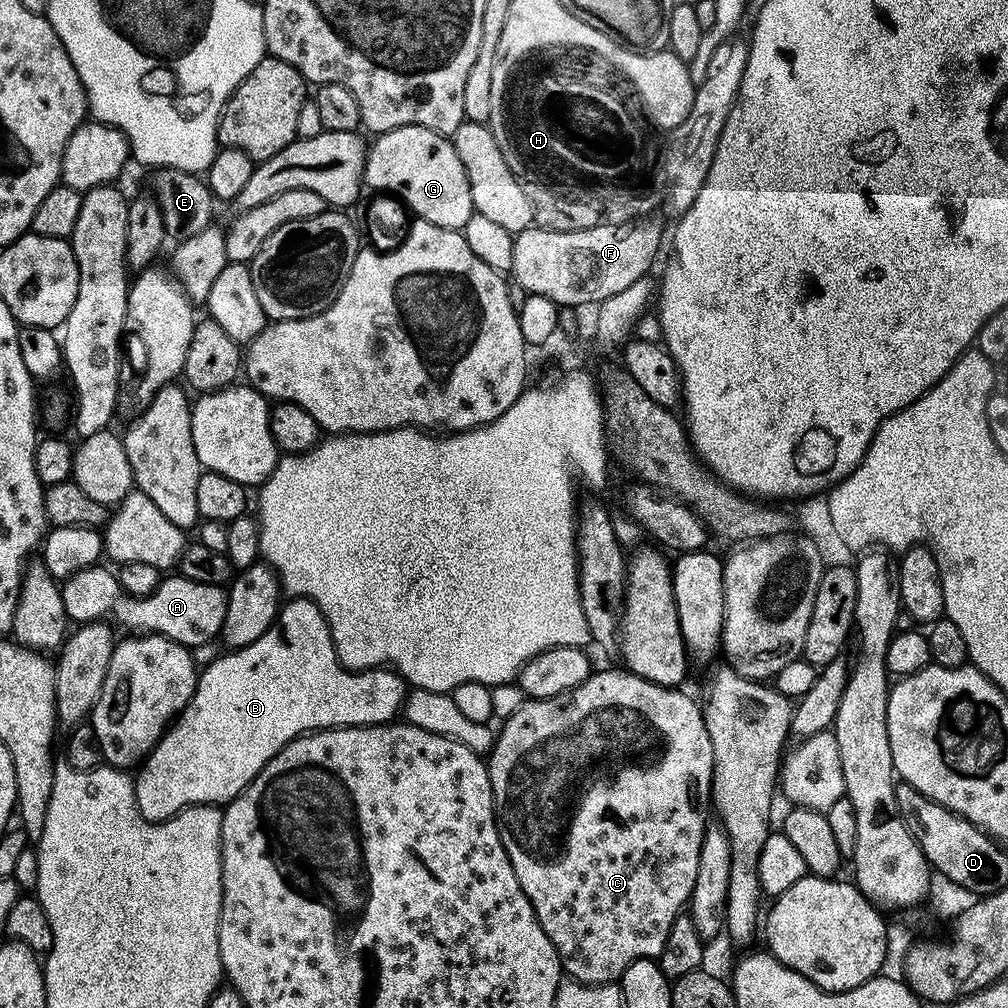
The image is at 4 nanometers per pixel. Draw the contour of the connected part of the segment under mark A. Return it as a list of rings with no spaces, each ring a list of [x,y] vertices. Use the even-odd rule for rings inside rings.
[[[93,566],[78,570],[74,575],[67,577],[60,584],[60,593],[62,594],[62,606],[64,612],[68,615],[69,621],[75,622],[77,625],[87,624],[89,622],[100,622],[105,619],[104,616],[108,611],[112,611],[111,619],[117,625],[121,624],[127,631],[132,634],[155,634],[165,636],[174,642],[185,646],[193,646],[192,644],[204,644],[207,640],[212,640],[221,635],[222,625],[226,618],[226,606],[228,605],[227,591],[218,584],[203,584],[202,582],[194,582],[187,580],[179,574],[172,574],[169,578],[161,579],[158,590],[154,590],[154,594],[149,596],[129,596],[122,594],[120,591],[120,581],[108,568],[100,568],[101,566]]]

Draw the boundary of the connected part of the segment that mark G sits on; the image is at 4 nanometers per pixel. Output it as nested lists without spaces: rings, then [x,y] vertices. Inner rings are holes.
[[[421,124],[402,126],[389,132],[381,132],[371,141],[364,158],[364,184],[380,194],[391,194],[406,205],[409,213],[419,219],[430,222],[434,226],[462,230],[466,222],[474,214],[470,182],[466,178],[466,170],[462,166],[462,158],[458,158],[456,148],[451,139],[443,132],[435,132]]]

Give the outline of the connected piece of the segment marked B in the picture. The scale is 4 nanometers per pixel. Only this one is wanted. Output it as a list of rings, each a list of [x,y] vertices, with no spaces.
[[[305,596],[289,599],[279,609],[276,623],[262,634],[262,638],[250,642],[250,646],[223,654],[225,656],[210,661],[205,668],[203,665],[190,702],[144,757],[135,773],[136,805],[147,820],[168,820],[185,808],[198,804],[223,806],[234,799],[292,740],[310,732],[319,732],[322,728],[391,724],[401,715],[404,706],[404,677],[387,667],[356,671],[345,668],[336,657],[332,631],[328,629],[322,610]]]

